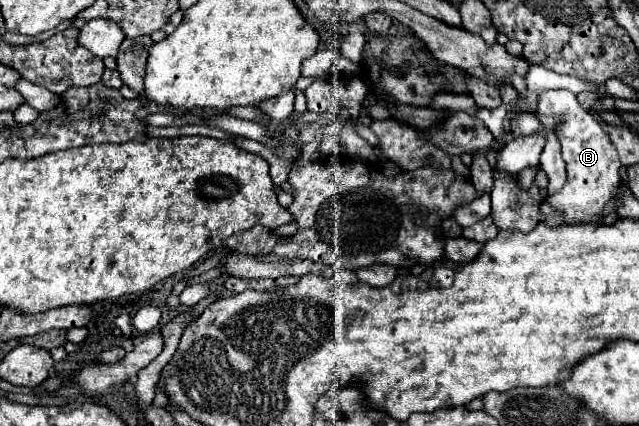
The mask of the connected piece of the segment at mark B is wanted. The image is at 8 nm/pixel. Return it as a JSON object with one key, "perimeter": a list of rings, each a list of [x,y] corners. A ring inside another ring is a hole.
{"perimeter":[[[545,91],[539,95],[537,115],[551,115],[559,119],[555,135],[561,143],[563,161],[567,163],[567,181],[557,191],[547,195],[547,203],[563,215],[567,225],[579,223],[603,223],[603,207],[617,195],[621,185],[621,161],[609,135],[603,131],[601,123],[579,105],[577,95],[571,91]]]}

